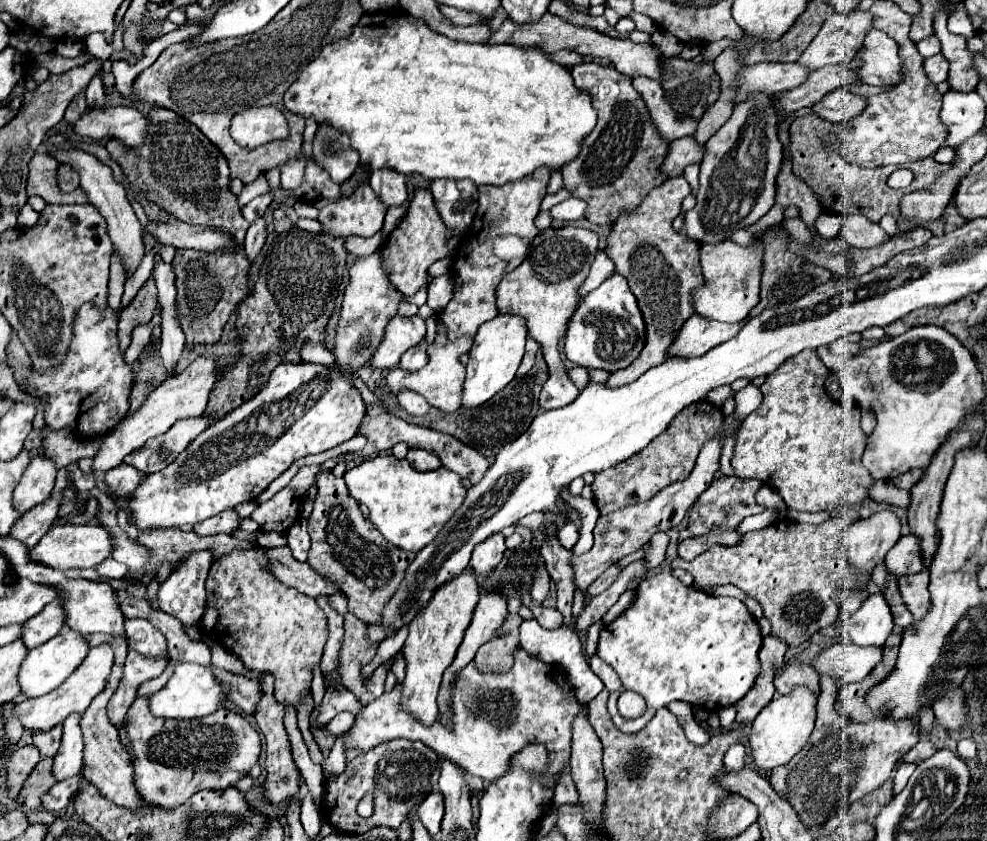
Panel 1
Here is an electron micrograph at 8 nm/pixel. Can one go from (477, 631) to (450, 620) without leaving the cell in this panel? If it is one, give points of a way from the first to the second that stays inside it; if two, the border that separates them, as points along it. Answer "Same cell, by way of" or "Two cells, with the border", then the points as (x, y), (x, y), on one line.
Two cells, with the border (438, 701), (443, 675), (455, 660), (457, 649), (461, 646), (465, 631), (470, 625), (475, 607), (481, 595)

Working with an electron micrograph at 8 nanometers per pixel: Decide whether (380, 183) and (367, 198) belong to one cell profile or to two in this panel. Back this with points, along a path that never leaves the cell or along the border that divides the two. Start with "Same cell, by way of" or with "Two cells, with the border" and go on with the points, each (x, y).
Two cells, with the border (369, 184), (371, 186), (371, 189), (373, 189), (373, 191), (375, 191), (375, 193), (379, 195), (381, 201), (383, 201), (387, 208)

